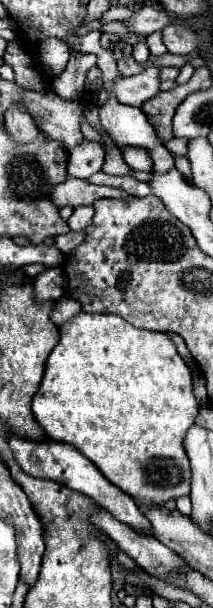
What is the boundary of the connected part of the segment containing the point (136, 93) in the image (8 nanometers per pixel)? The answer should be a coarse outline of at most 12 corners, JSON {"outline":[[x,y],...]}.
{"outline":[[159,69],[111,81],[123,105],[141,107],[159,93]]}

